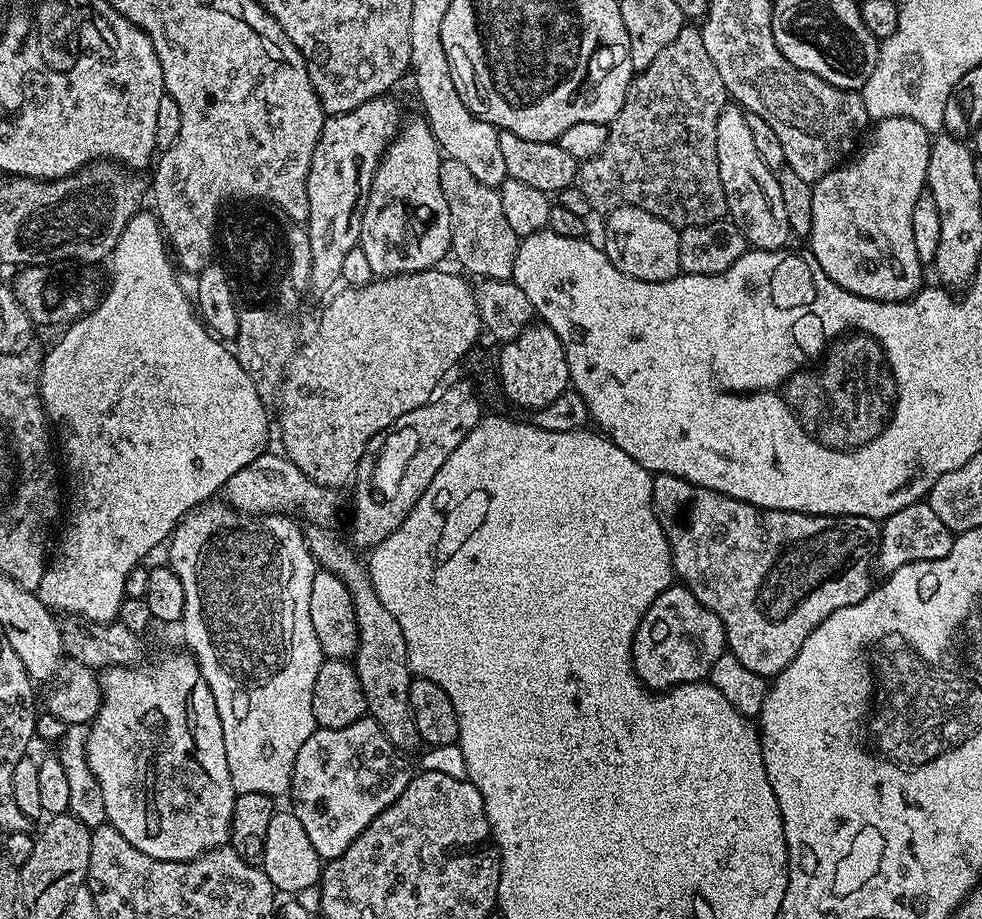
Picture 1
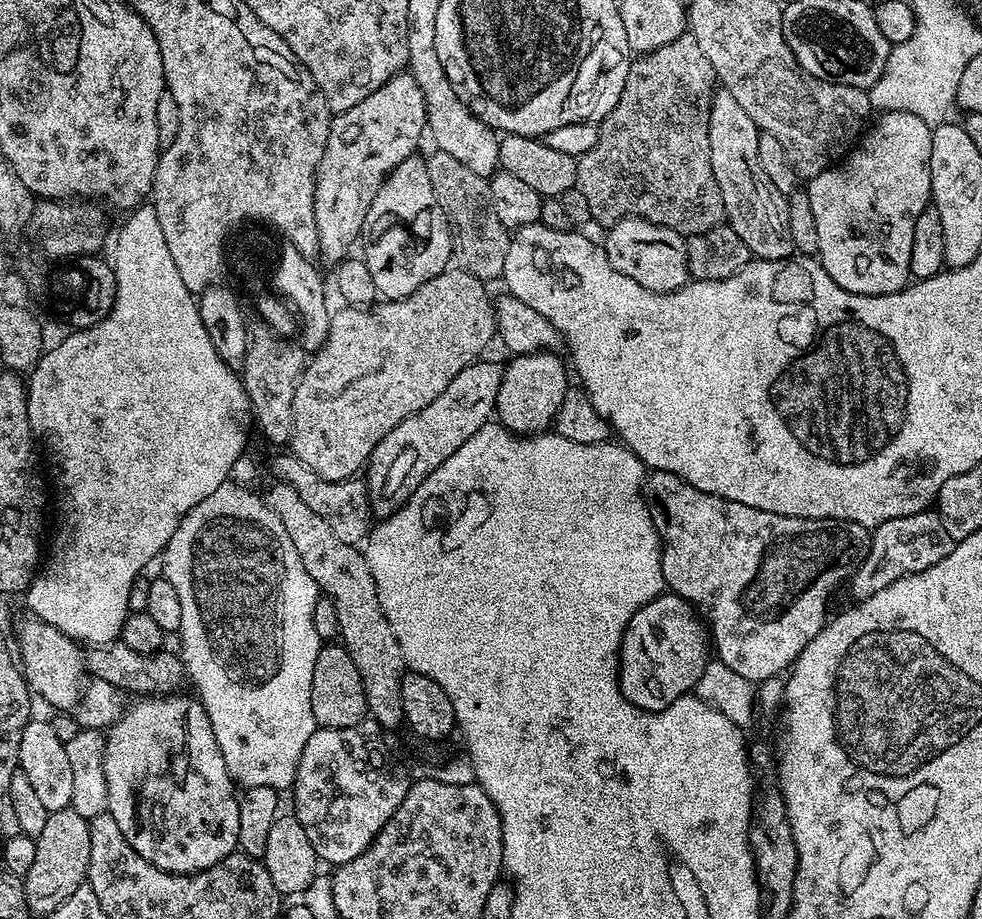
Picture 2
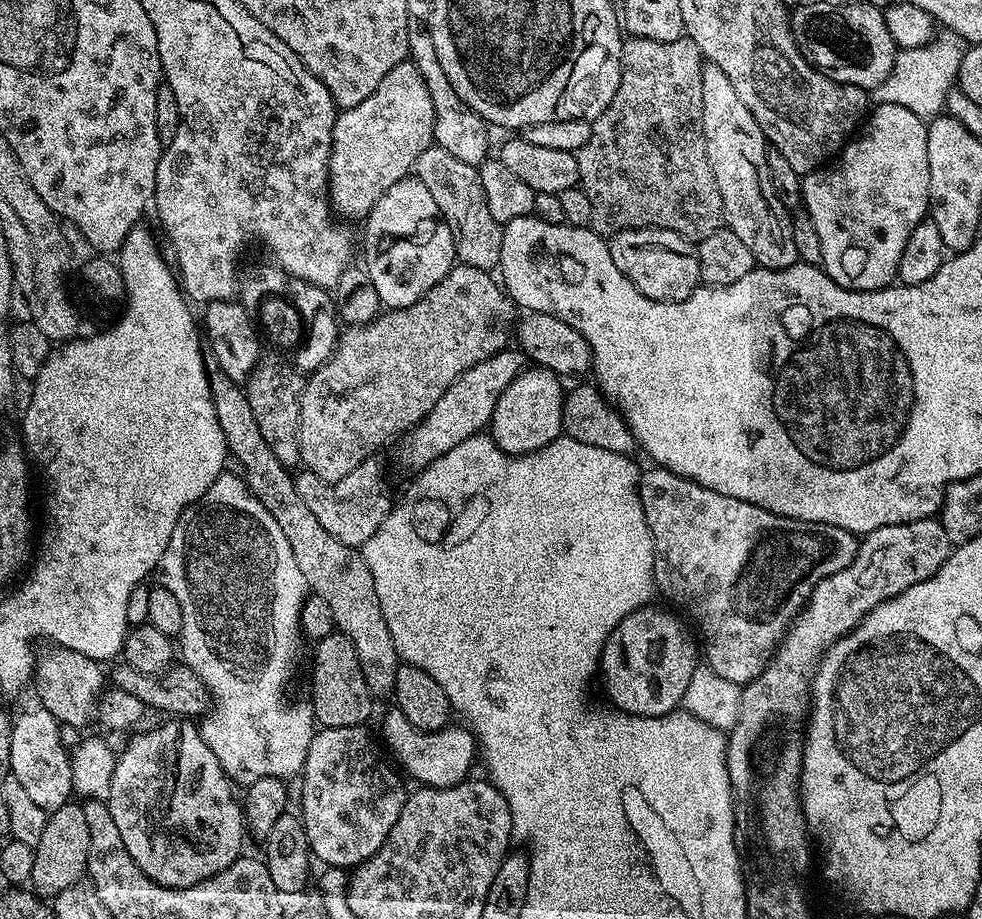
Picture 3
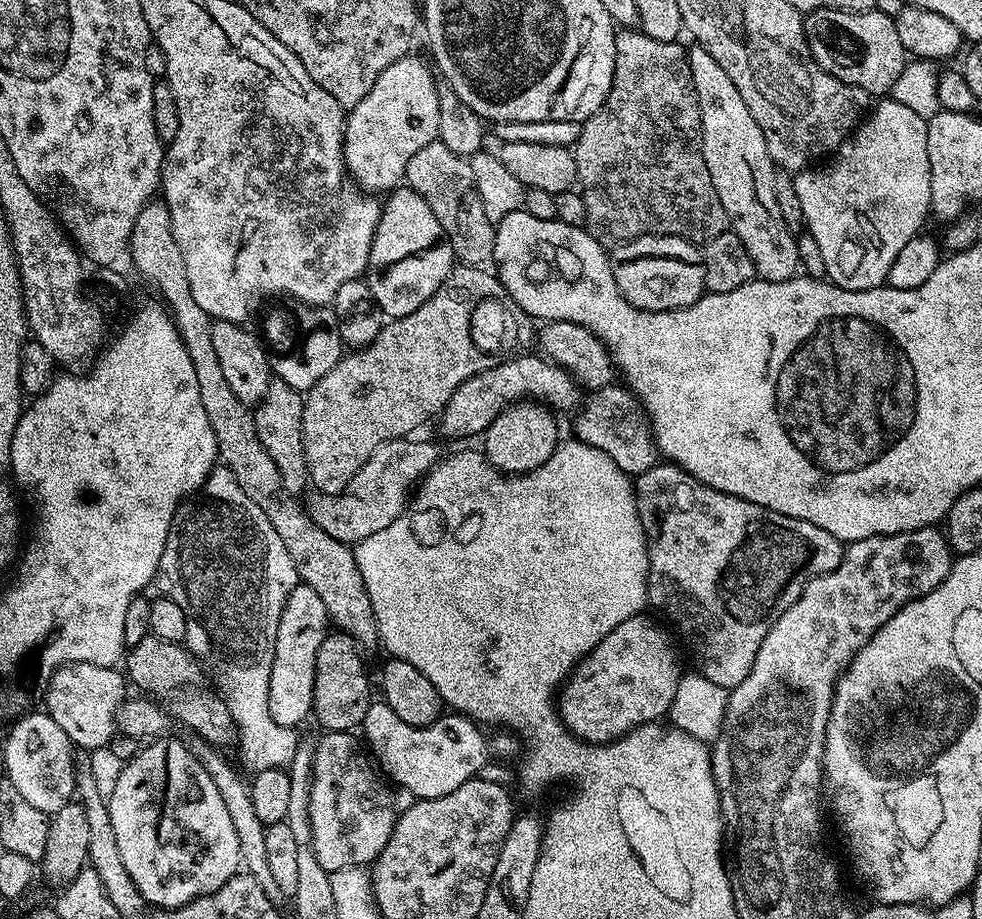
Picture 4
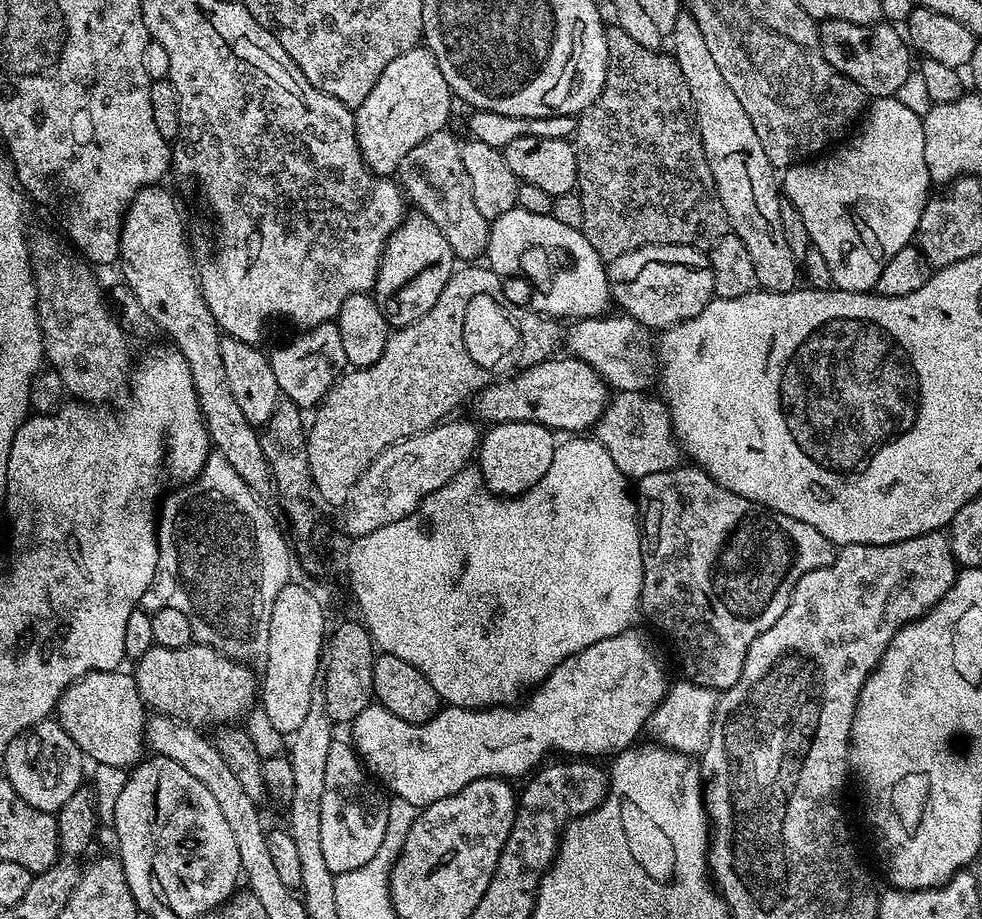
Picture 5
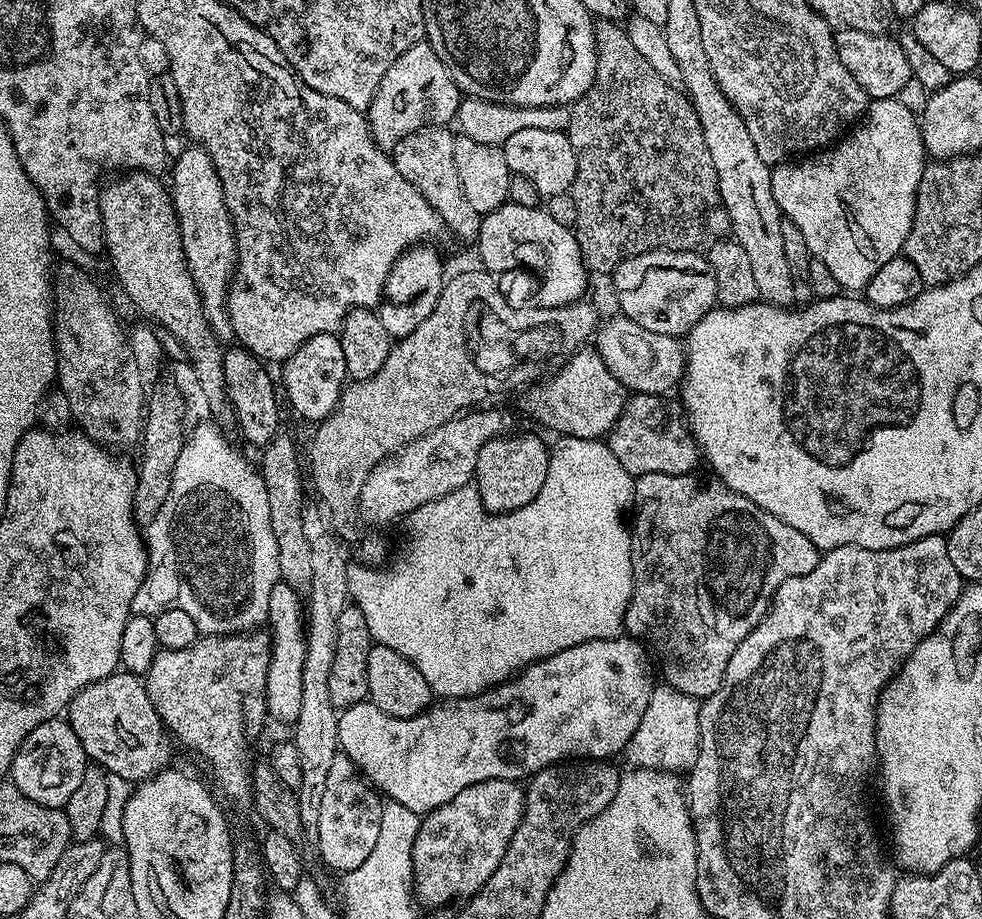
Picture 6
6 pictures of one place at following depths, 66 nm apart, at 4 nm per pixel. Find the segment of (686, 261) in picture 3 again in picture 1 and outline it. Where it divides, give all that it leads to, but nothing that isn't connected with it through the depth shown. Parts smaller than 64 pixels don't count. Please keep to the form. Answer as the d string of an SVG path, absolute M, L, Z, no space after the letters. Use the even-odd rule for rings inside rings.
M622 206L618 210L607 213L604 224L604 241L602 247L606 258L622 274L630 274L630 278L638 278L642 282L666 282L681 275L678 262L679 231L670 226L670 222L662 222L654 214L642 210L638 206Z

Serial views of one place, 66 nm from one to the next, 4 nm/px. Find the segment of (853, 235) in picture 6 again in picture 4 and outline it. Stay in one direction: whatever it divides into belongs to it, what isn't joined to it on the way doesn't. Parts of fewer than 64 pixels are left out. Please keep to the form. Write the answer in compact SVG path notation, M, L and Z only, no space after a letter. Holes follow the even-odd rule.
M891 98L881 99L877 104L880 105L863 117L856 131L827 162L809 166L794 176L794 194L798 194L798 202L802 205L806 231L822 249L827 279L840 288L855 292L879 288L887 281L894 258L898 258L902 246L923 229L920 227L924 219L929 219L932 206L930 154L926 154L927 119Z

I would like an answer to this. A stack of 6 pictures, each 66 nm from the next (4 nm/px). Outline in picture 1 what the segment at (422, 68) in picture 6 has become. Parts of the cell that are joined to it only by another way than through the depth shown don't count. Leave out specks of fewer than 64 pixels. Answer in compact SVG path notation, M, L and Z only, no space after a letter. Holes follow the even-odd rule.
M388 94L375 96L354 110L328 116L322 126L318 146L314 146L314 158L310 158L310 174L306 182L306 229L313 254L311 283L320 292L340 280L346 254L359 245L364 208L372 193L376 166L402 127L400 108L392 98Z

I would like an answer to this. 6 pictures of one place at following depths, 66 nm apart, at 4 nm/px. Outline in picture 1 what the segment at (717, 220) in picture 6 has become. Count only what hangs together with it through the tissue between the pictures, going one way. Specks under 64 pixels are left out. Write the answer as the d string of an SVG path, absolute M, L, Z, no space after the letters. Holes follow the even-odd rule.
M685 26L646 70L633 75L622 110L608 125L606 146L579 165L578 186L590 198L593 213L607 214L622 206L638 206L662 218L662 222L670 222L677 230L725 219L728 203L718 174L718 114L729 104L722 74L718 74L718 66L710 59L700 28Z

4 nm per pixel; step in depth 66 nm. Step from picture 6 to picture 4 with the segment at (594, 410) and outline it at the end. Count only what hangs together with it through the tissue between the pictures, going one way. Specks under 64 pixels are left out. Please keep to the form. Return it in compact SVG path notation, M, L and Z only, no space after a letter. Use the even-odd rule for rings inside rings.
M535 355L516 356L513 360L502 361L501 364L489 363L481 372L462 382L438 416L441 434L479 437L488 429L490 422L494 422L494 418L502 414L502 410L529 398L547 404L557 413L571 413L581 403L581 385L577 384L576 379L565 368L550 363L543 355Z

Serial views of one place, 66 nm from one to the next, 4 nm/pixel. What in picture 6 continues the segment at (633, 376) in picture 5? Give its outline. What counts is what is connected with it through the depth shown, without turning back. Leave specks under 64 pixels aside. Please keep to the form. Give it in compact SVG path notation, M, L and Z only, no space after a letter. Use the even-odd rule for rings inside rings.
M615 314L601 323L594 333L594 347L599 352L606 370L618 378L618 382L629 393L654 394L664 396L684 378L684 344L675 336L654 334L645 330L629 316Z

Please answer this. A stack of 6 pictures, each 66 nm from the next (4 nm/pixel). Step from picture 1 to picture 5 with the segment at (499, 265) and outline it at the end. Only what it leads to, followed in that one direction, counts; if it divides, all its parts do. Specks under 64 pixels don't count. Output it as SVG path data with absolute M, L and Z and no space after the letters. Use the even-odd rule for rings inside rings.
M448 130L435 132L426 138L426 142L418 142L418 146L402 158L398 183L405 197L411 203L413 200L415 207L430 218L442 234L446 234L453 257L460 262L476 262L487 253L490 222L482 218L478 205L474 203L470 177L466 174L466 165L462 163L461 141L455 140L450 133Z

